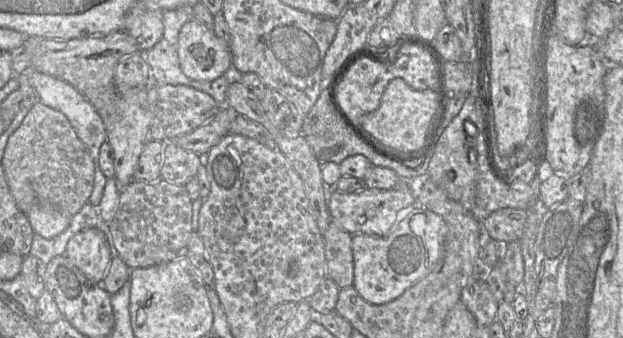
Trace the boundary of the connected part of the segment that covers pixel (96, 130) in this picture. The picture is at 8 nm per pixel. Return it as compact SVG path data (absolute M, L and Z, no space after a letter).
M35 70L29 72L29 81L37 95L37 100L42 104L62 112L69 120L71 126L81 142L88 148L94 163L94 186L89 197L89 204L99 207L107 178L102 173L99 165L99 152L101 145L107 141L107 134L102 118L94 107L69 83Z

